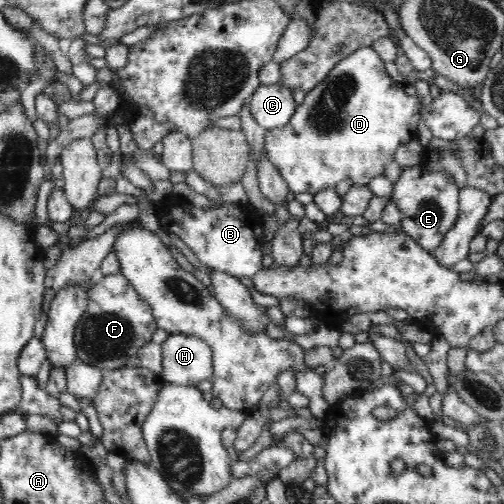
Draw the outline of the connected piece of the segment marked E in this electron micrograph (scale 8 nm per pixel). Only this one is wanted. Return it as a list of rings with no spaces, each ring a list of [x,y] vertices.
[[[404,168],[400,179],[394,184],[391,199],[396,207],[402,211],[402,220],[399,227],[402,232],[411,236],[422,248],[430,253],[437,250],[444,240],[446,233],[454,226],[460,211],[460,189],[455,182],[441,172],[424,172],[423,170],[410,170]]]

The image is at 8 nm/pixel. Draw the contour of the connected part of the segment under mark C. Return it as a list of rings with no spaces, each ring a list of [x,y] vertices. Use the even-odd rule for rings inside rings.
[[[261,84],[250,98],[250,112],[256,123],[267,130],[285,126],[299,105],[292,93],[282,84]]]

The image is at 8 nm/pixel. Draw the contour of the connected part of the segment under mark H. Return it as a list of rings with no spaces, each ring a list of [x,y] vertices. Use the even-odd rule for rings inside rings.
[[[171,334],[161,344],[162,378],[168,383],[197,386],[202,380],[210,380],[213,373],[213,352],[208,343],[200,337],[186,334]]]

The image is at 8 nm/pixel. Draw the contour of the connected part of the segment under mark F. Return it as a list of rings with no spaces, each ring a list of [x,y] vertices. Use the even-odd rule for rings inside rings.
[[[122,273],[98,276],[88,294],[86,312],[77,322],[74,342],[77,358],[103,371],[124,367],[130,356],[151,341],[157,329],[152,309]]]

